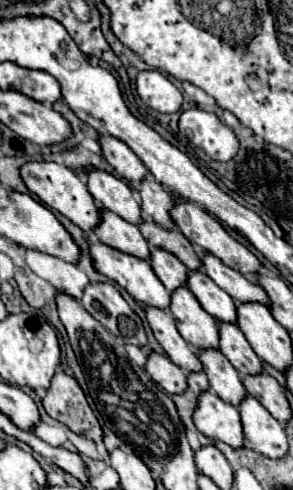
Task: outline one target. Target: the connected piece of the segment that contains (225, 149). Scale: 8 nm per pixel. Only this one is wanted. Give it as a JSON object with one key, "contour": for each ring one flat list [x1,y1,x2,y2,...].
{"contour":[[188,109,180,115,180,131,214,161,230,161,238,153,238,139,214,113]]}

